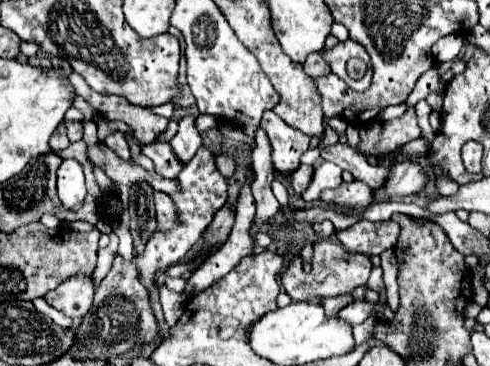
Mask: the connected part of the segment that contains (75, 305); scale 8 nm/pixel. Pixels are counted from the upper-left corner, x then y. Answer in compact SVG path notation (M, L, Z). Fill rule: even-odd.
M73 275L67 281L63 281L57 289L49 291L43 299L55 307L57 311L65 313L67 317L83 319L87 311L91 309L95 295L95 281L93 275Z

